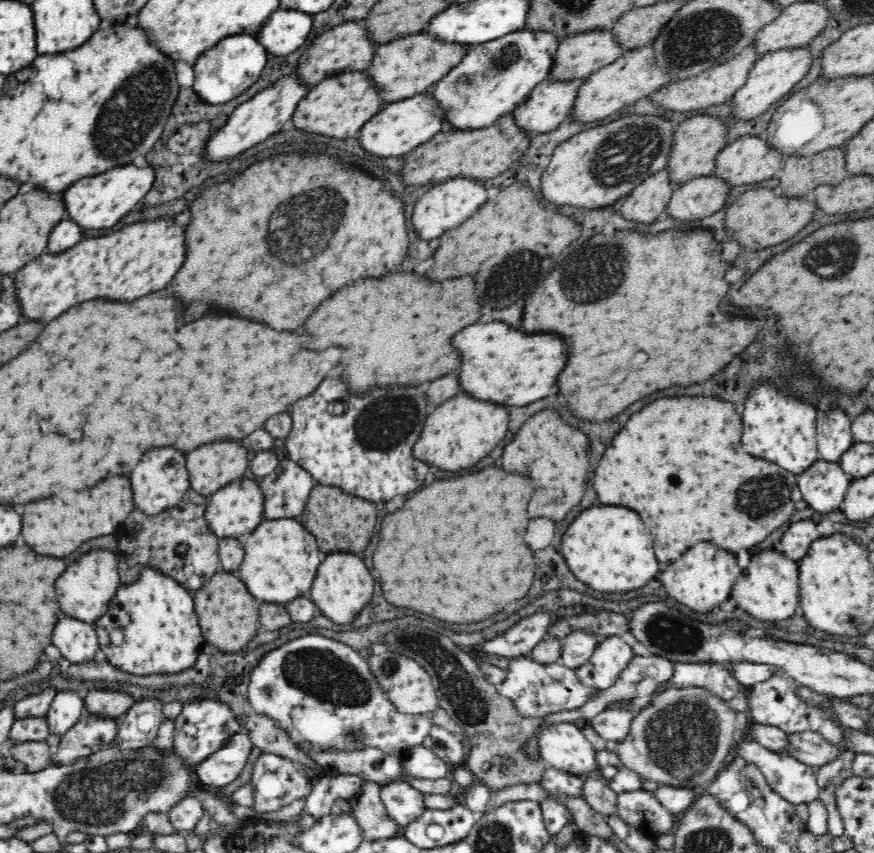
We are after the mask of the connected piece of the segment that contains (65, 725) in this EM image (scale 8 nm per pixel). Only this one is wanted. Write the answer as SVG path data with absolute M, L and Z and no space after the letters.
M74 690L60 691L53 698L49 711L45 714L48 719L49 732L63 735L70 730L86 710L84 699Z

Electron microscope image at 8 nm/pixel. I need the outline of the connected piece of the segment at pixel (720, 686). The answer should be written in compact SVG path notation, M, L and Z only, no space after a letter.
M675 663L672 680L660 685L658 693L662 693L669 685L704 687L726 701L735 698L741 686L730 670L720 663Z

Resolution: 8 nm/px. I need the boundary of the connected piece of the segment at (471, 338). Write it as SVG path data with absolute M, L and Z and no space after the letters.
M506 322L472 324L466 330L460 330L460 334L452 338L452 344L462 352L462 388L480 400L492 400L502 406L526 406L548 396L568 360L568 346L564 346L564 340L558 334L526 334L510 328Z

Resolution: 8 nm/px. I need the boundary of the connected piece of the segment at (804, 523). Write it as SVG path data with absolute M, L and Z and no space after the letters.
M800 520L796 524L792 524L784 536L782 536L782 552L792 558L792 560L800 560L802 556L806 556L810 544L820 538L818 530L816 530L816 522L812 520Z

